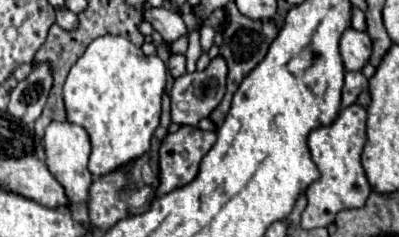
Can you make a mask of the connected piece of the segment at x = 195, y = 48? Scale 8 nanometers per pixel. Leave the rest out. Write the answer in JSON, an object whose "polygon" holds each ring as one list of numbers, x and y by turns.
{"polygon":[[190,30,188,32,188,50,186,50,186,70,194,72,196,70,196,60,200,58,202,48,200,48,200,30]]}

